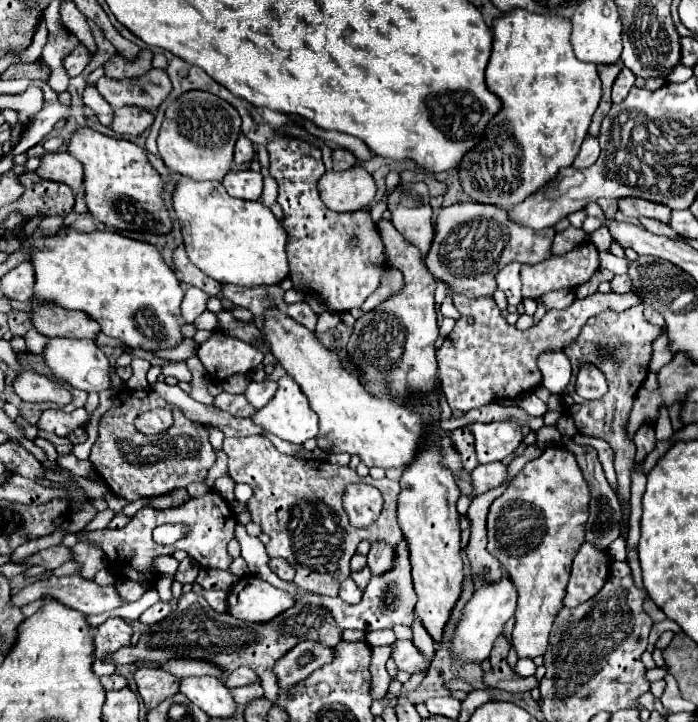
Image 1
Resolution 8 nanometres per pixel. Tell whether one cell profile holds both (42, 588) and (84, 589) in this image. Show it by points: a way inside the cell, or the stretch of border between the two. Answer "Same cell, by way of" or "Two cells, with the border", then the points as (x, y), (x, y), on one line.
Same cell, by way of (63, 592)

